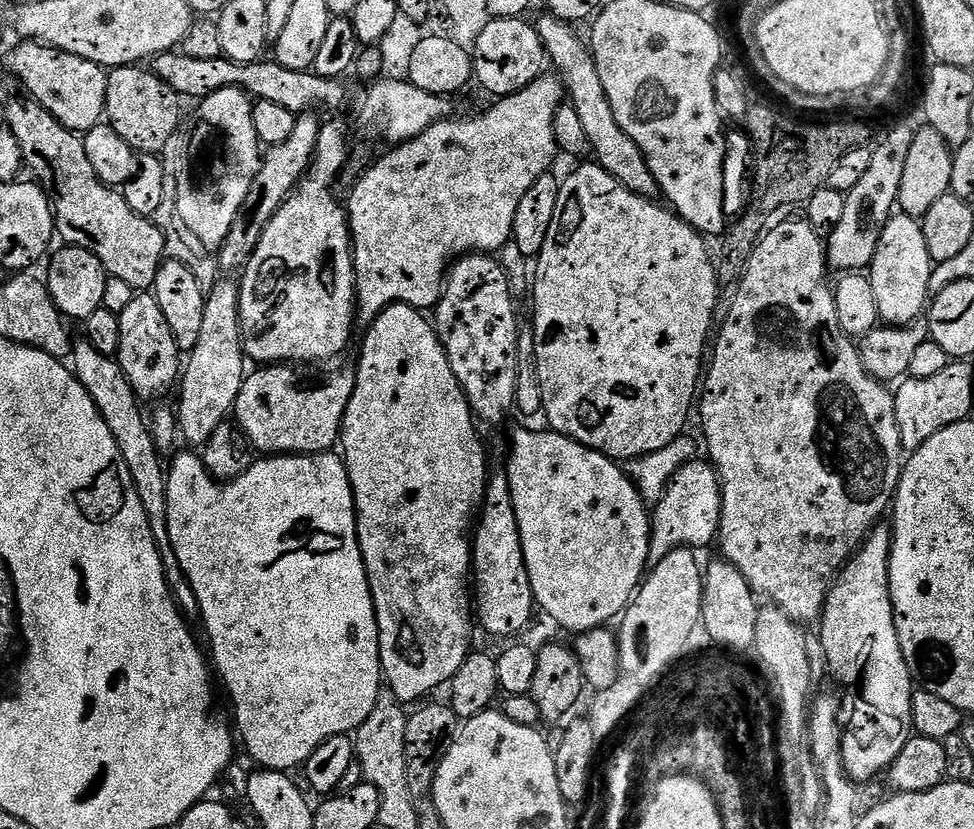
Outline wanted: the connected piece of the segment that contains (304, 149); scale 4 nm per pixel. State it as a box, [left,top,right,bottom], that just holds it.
[218,111,322,273]

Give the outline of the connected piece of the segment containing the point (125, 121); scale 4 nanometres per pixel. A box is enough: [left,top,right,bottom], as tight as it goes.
[105,66,182,154]

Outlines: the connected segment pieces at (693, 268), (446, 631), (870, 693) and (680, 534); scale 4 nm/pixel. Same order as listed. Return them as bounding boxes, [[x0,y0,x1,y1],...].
[[530,162,718,462],[338,304,490,706],[818,522,914,782],[649,458,722,566]]

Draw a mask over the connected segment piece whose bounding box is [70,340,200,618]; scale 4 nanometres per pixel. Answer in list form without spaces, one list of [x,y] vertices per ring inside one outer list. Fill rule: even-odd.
[[[87,340],[77,341],[70,353],[70,366],[76,377],[83,384],[83,388],[90,394],[91,400],[98,406],[103,421],[114,435],[118,448],[122,452],[122,458],[126,461],[127,469],[134,480],[134,488],[138,492],[138,498],[146,512],[147,521],[150,523],[151,534],[154,535],[155,544],[158,546],[159,557],[162,558],[163,572],[166,574],[168,588],[179,605],[180,611],[185,617],[194,618],[199,615],[197,595],[189,584],[178,556],[174,553],[173,543],[170,542],[168,507],[166,506],[166,490],[168,489],[166,466],[162,462],[160,449],[156,445],[156,439],[151,432],[146,416],[143,416],[140,407],[140,399],[129,379],[121,370],[119,361],[111,356],[104,356],[100,351],[94,350]]]

